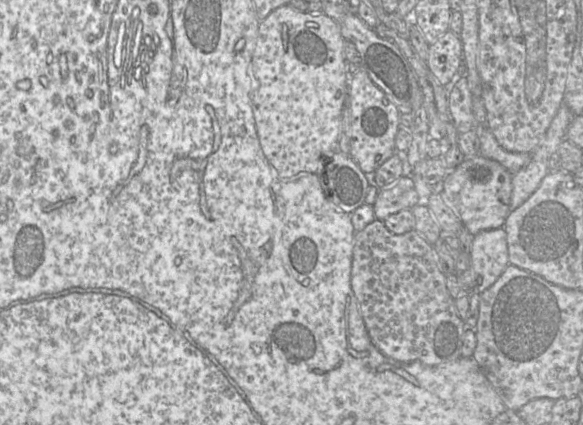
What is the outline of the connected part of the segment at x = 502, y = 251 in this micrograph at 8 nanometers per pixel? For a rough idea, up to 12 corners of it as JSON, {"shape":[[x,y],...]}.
{"shape":[[505,230],[474,235],[470,258],[482,293],[509,265]]}

